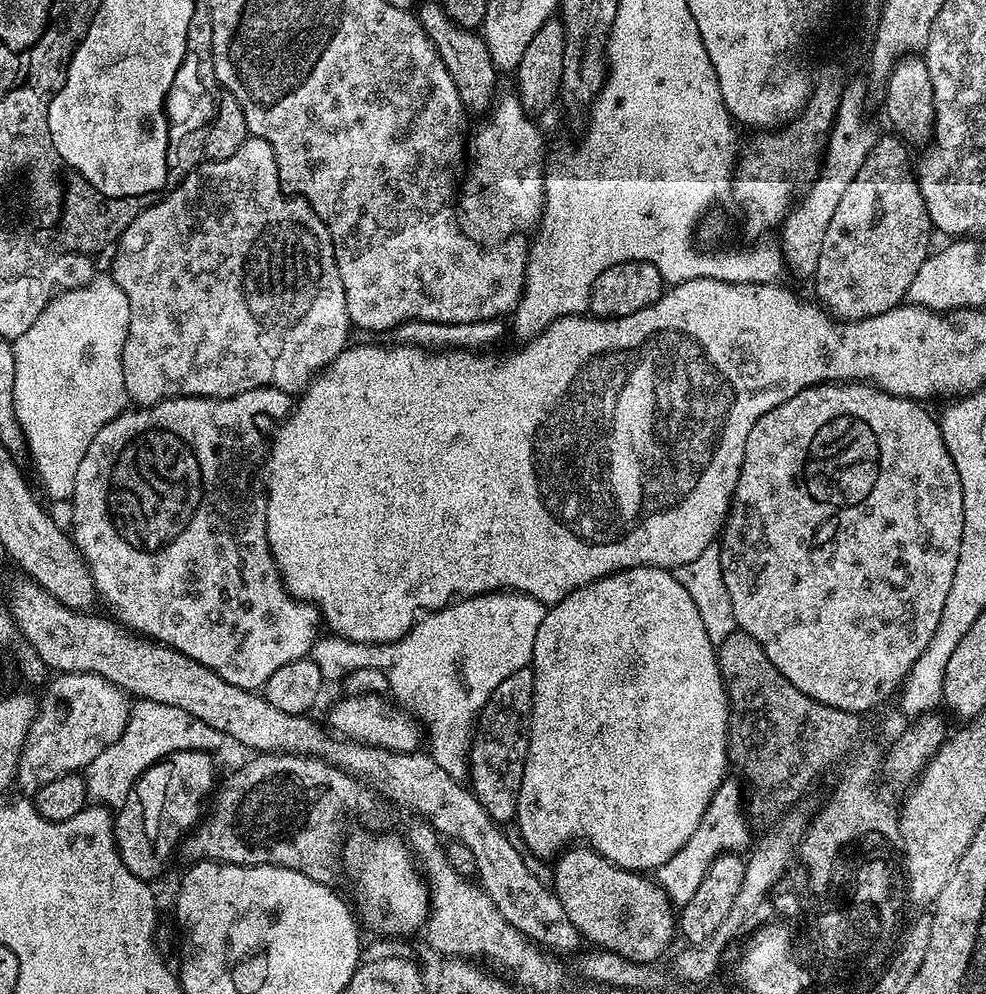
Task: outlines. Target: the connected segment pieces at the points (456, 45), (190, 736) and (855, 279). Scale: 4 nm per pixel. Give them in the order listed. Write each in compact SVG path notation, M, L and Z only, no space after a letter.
M438 2L424 4L418 8L420 24L426 30L428 37L432 39L432 45L438 50L450 78L454 82L454 90L458 90L458 98L462 102L465 113L480 116L491 113L497 103L496 79L498 73L492 64L490 52L486 50L486 42L483 35L475 31L460 28L453 23L446 14L444 8Z
M137 699L129 707L128 721L122 734L115 742L108 744L98 758L94 758L83 773L88 784L88 799L93 805L115 810L126 802L136 779L152 764L158 764L171 752L215 753L215 748L226 744L226 737L214 726L206 726L186 710L174 706L162 706L153 700Z
M880 136L831 215L814 283L820 295L819 303L845 321L861 320L897 308L907 297L914 274L922 270L922 262L926 262L930 255L928 243L933 230L932 219L920 193L920 181L914 175L914 168L908 165L908 151L909 145L899 136Z

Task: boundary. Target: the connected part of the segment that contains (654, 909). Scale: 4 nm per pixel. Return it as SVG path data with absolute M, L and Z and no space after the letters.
M587 846L569 847L558 863L555 894L589 945L647 965L671 946L672 935L675 937L678 932L678 916L668 892L655 879L647 880L647 875L631 870L614 870L603 856Z

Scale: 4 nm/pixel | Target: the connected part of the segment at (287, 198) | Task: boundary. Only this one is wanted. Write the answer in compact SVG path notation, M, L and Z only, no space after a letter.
M249 135L248 140L242 142L242 146L238 146L238 150L235 154L230 154L230 158L201 162L197 168L193 168L191 172L186 173L177 184L180 185L178 185L173 192L170 192L170 190L165 191L155 203L143 207L140 213L137 214L137 217L126 226L126 230L114 245L116 257L112 260L110 275L112 281L122 290L122 294L126 294L126 302L130 302L128 337L126 338L124 349L122 350L122 374L126 382L129 401L136 406L151 406L160 403L162 400L175 400L178 396L199 396L202 400L225 400L226 398L234 398L238 394L246 394L246 390L258 390L259 388L277 388L289 394L299 394L303 392L306 385L312 381L313 376L326 368L327 364L334 358L338 358L338 354L344 351L346 345L349 343L348 332L350 333L350 325L348 322L348 315L346 314L346 298L342 290L342 278L338 278L338 262L334 258L334 246L332 245L332 239L326 230L326 226L320 221L318 216L314 214L314 210L306 201L293 198L291 195L286 194L284 189L281 188L280 179L278 178L278 166L276 165L274 150L270 146L270 142L266 142L262 138L258 138L254 135Z

